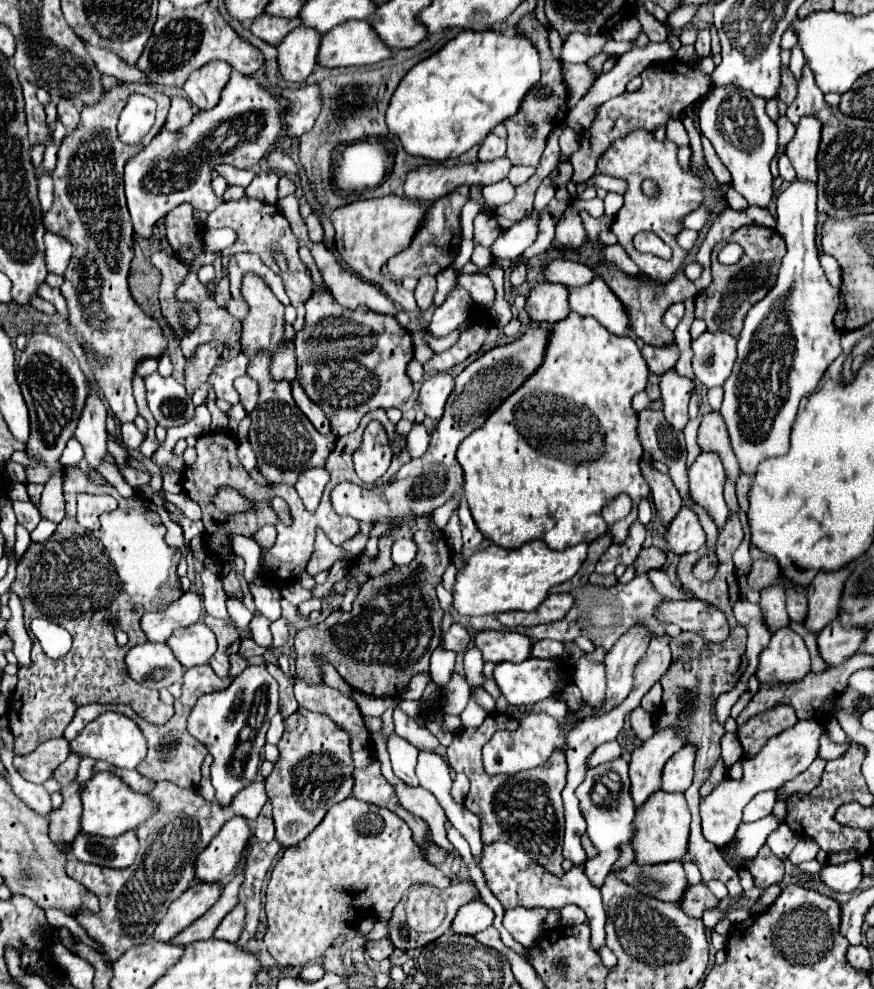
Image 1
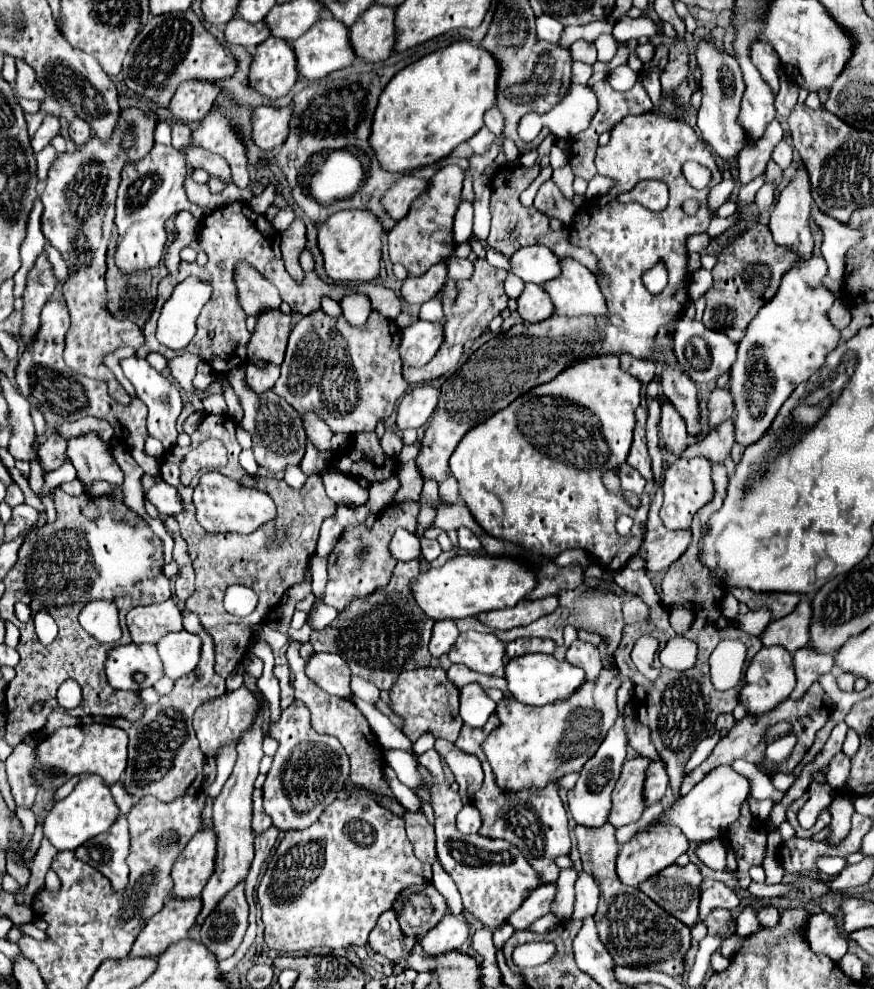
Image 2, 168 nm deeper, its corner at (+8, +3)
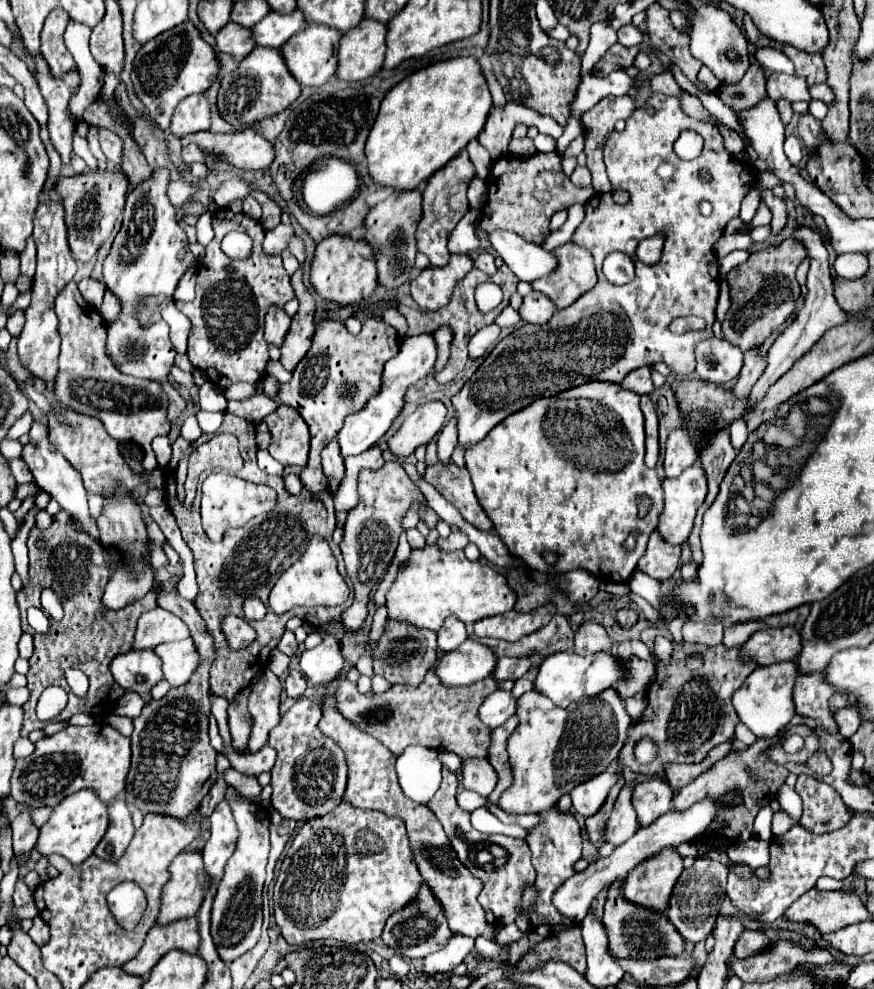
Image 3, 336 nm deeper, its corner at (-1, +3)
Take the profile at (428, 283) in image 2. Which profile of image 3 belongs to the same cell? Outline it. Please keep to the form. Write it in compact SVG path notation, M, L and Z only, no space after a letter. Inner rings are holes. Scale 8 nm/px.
M452 255L444 267L426 267L410 281L412 299L424 311L436 311L448 305L456 283L472 269L472 257Z

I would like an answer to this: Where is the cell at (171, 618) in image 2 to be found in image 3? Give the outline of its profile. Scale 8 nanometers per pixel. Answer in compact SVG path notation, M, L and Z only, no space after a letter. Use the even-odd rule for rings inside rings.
M156 607L152 611L146 611L138 619L138 629L134 635L134 647L136 649L154 649L160 643L166 641L178 641L190 637L188 625L176 617L174 613Z

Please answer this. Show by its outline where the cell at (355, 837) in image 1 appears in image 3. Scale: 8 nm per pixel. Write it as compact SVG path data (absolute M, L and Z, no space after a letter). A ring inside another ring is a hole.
M342 801L332 813L328 813L324 817L316 817L314 821L306 821L300 827L298 835L294 837L294 841L292 841L292 845L290 845L290 849L288 849L282 865L280 865L280 873L278 873L278 879L276 879L276 885L274 885L274 917L276 917L276 925L280 927L282 937L290 945L304 945L304 943L314 941L314 939L336 939L336 941L344 941L348 945L354 945L354 943L360 943L360 941L370 943L376 937L380 937L386 919L394 911L404 909L408 903L412 903L418 897L422 883L424 883L424 879L420 877L420 871L416 867L414 853L410 849L410 839L408 839L404 821L400 817L388 817L388 815L384 815L380 811L360 811L360 809L352 807L352 805L348 805L346 801Z

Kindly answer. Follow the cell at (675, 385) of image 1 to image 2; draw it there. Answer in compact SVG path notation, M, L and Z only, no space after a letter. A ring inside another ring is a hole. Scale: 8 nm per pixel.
M663 397L661 399L661 429L659 429L663 449L675 457L681 457L681 453L689 445L689 437L683 425L683 417L679 417L677 409Z

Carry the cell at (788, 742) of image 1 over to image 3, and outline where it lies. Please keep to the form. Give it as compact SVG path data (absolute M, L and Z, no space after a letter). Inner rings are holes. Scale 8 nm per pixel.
M728 791L724 795L720 795L718 799L712 799L712 797L704 797L700 799L698 803L694 803L690 809L686 811L678 811L678 809L670 809L668 813L664 813L662 817L658 817L652 825L646 825L646 827L640 827L636 831L636 835L632 835L624 845L616 847L614 853L610 857L604 857L604 859L598 859L596 863L590 863L586 871L582 873L576 873L572 875L570 879L566 879L552 895L552 903L554 907L568 919L574 919L576 923L580 923L584 919L584 915L588 913L590 909L590 903L594 901L594 897L598 895L600 889L606 889L612 881L616 879L624 879L628 875L628 871L652 857L654 853L658 853L660 849L668 847L668 845L680 845L680 843L686 843L686 841L692 841L696 839L698 835L704 835L704 831L710 827L712 821L716 821L718 813L720 811L726 811L726 809L732 809L732 807L738 807L742 805L742 793L740 791Z

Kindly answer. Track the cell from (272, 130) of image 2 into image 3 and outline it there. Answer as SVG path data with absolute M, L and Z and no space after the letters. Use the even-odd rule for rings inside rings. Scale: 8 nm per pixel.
M256 129L236 133L198 131L180 139L180 143L204 145L206 153L222 155L228 163L240 169L264 169L274 161L274 145Z

